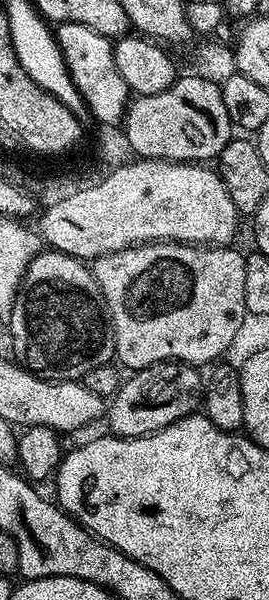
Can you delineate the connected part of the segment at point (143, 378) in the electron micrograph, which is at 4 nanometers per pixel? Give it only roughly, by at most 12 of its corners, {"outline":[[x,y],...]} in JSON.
{"outline":[[195,367],[133,371],[106,408],[118,436],[149,436],[202,404]]}

